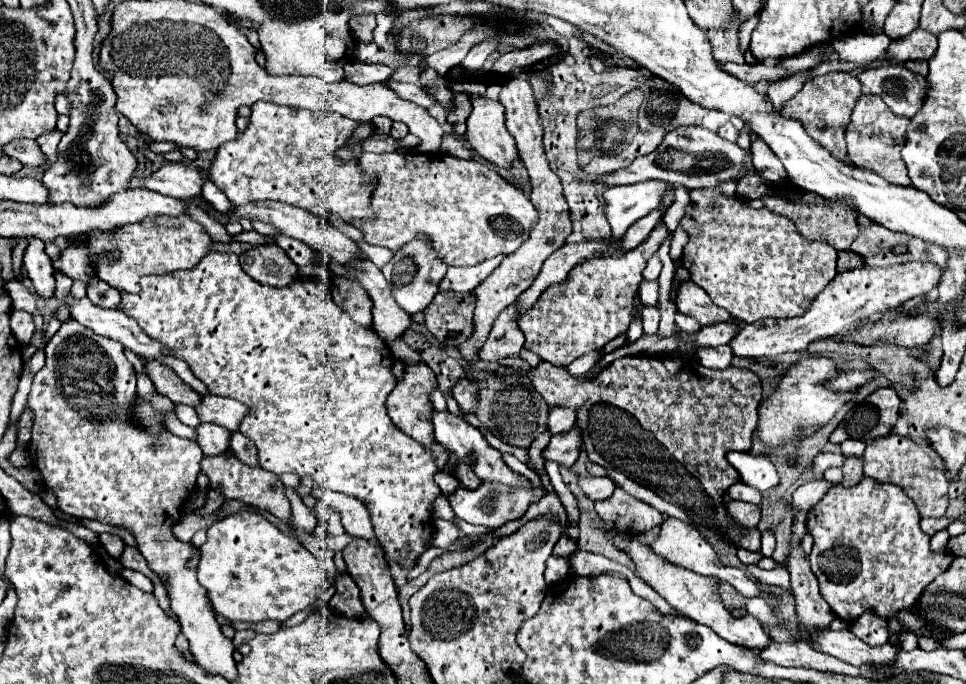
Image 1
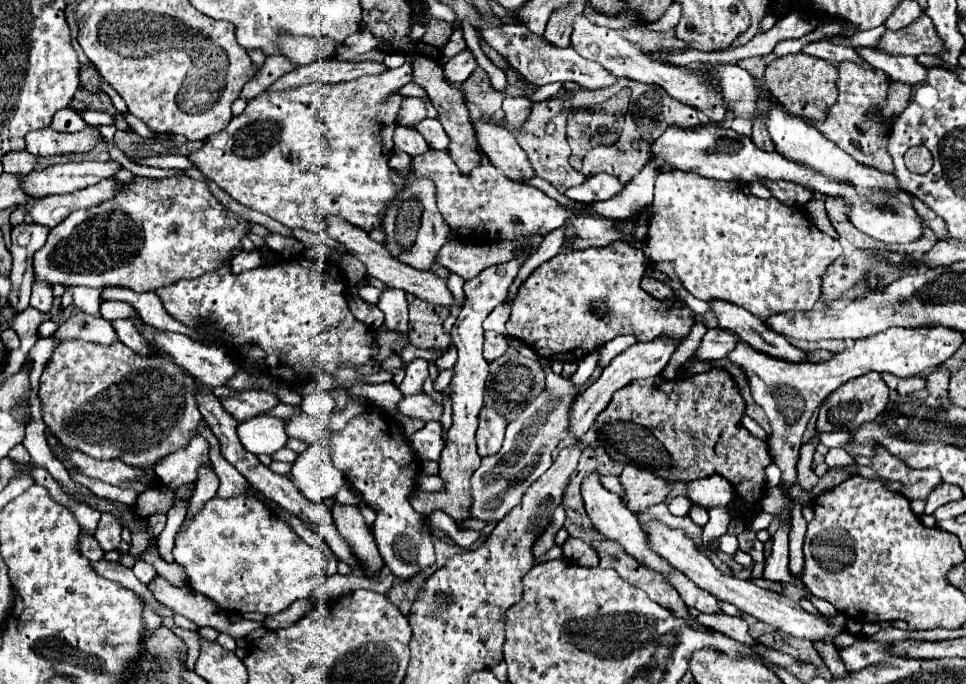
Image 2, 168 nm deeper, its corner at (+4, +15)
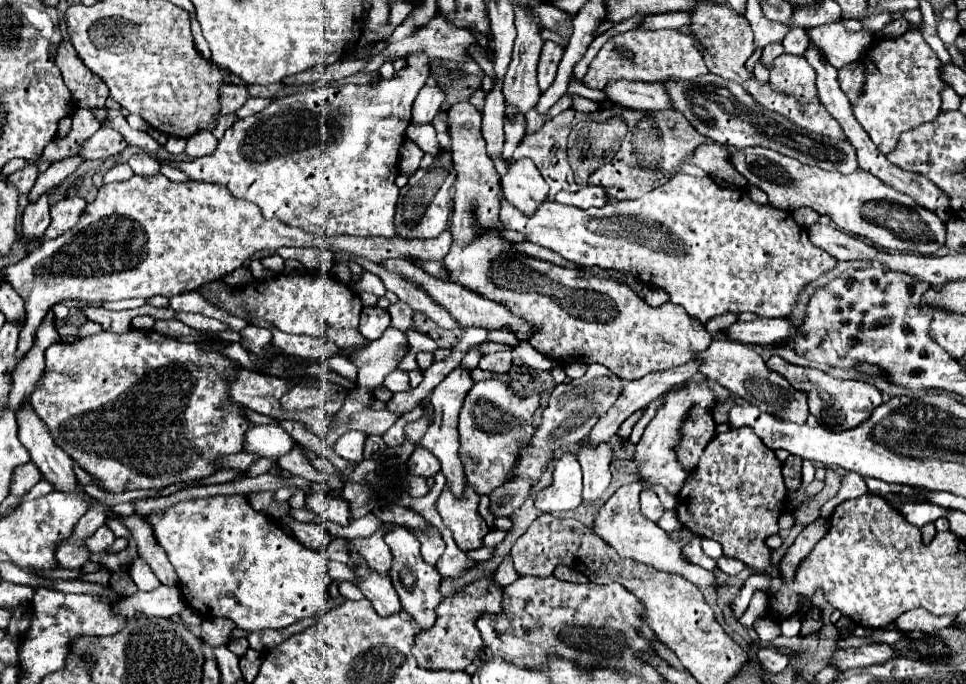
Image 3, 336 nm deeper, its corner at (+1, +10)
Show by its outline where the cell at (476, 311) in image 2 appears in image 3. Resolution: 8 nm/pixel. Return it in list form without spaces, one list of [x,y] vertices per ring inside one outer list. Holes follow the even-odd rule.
[[[470,486],[464,488],[464,498],[460,500],[444,488],[436,508],[444,524],[454,532],[454,540],[460,550],[470,552],[484,546],[482,538],[488,534],[488,526],[478,514],[478,494]]]

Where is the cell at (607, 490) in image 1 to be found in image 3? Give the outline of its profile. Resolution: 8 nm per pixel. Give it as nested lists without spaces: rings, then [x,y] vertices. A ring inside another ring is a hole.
[[[634,482],[634,484],[628,484],[628,486],[622,486],[618,488],[598,510],[598,516],[594,518],[594,534],[598,534],[606,544],[610,544],[622,558],[632,558],[636,562],[644,562],[644,564],[652,564],[656,570],[664,570],[664,572],[674,572],[674,574],[680,574],[682,578],[690,580],[692,584],[696,584],[698,588],[716,588],[716,582],[714,582],[714,574],[700,568],[700,566],[694,566],[694,564],[688,564],[684,558],[682,558],[682,546],[686,542],[690,542],[694,538],[694,534],[686,528],[682,528],[682,538],[680,542],[672,542],[668,538],[668,534],[656,526],[656,522],[650,522],[648,518],[642,516],[640,512],[640,502],[638,502],[638,494],[642,490],[651,489],[655,490],[655,493],[663,502],[663,505],[667,507],[676,506],[678,499],[676,495],[670,494],[661,485],[650,485],[643,482]]]

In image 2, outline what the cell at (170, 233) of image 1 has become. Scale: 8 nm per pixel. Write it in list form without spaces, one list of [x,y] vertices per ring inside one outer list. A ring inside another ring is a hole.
[[[137,177],[133,183],[129,183],[129,189],[125,193],[119,193],[111,201],[105,201],[97,207],[83,211],[79,209],[71,213],[63,223],[59,223],[55,229],[51,229],[47,243],[35,255],[37,259],[33,257],[33,267],[35,277],[47,281],[49,285],[87,285],[93,289],[119,285],[135,289],[137,293],[145,293],[171,285],[173,281],[193,279],[217,269],[223,259],[229,259],[233,255],[231,251],[239,245],[241,237],[247,231],[249,221],[227,211],[209,193],[203,181],[191,177],[141,181],[141,177]]]

